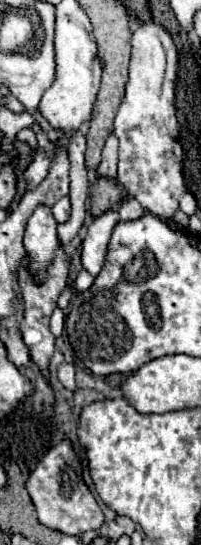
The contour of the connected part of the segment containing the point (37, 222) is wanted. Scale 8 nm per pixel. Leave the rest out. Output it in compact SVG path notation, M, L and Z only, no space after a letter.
M40 205L28 219L24 247L32 259L30 271L36 281L44 279L44 271L52 263L54 251L60 245L56 235L56 225L58 223L54 221L50 207L44 207L44 205Z

